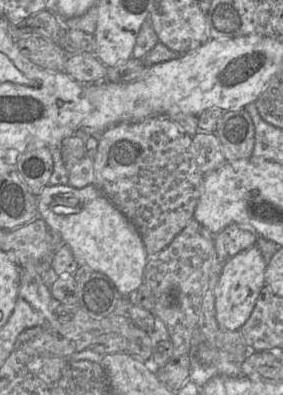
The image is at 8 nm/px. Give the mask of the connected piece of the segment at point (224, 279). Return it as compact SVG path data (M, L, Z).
M255 244L237 253L223 263L215 290L216 319L220 326L230 331L239 331L250 317L256 300L265 287L267 261Z

